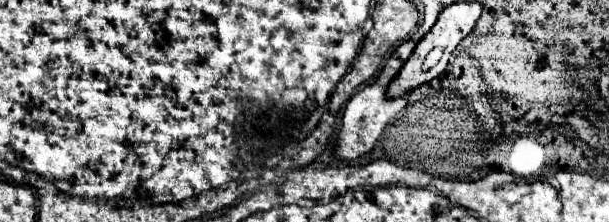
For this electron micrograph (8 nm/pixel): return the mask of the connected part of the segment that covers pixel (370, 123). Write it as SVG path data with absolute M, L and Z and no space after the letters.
M401 45L385 63L383 71L379 73L377 81L373 85L365 85L345 107L345 115L343 115L343 121L339 125L339 131L337 131L337 147L335 147L335 157L341 159L341 161L351 161L351 159L357 159L361 157L363 153L369 153L375 143L379 139L379 135L383 133L383 129L386 128L391 121L395 120L395 115L401 111L401 105L407 105L407 97L399 97L395 101L387 101L385 99L385 91L387 91L387 85L393 81L393 77L399 73L399 69L403 67L403 63L407 61L409 53L413 51L411 45Z

